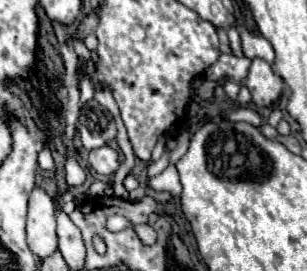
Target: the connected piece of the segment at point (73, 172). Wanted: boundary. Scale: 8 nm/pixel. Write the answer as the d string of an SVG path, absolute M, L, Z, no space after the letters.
M76 154L69 156L65 163L65 179L69 186L80 186L86 180L86 171L80 167Z

